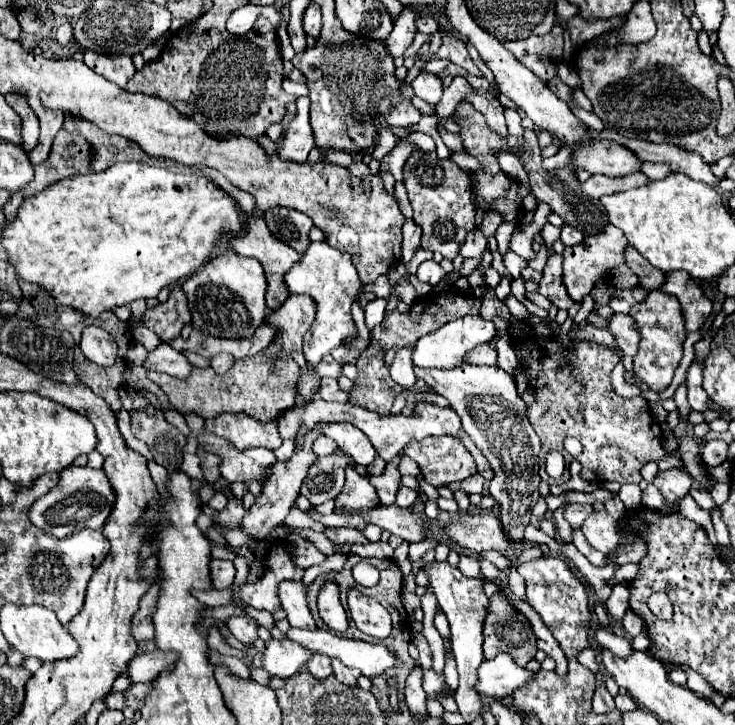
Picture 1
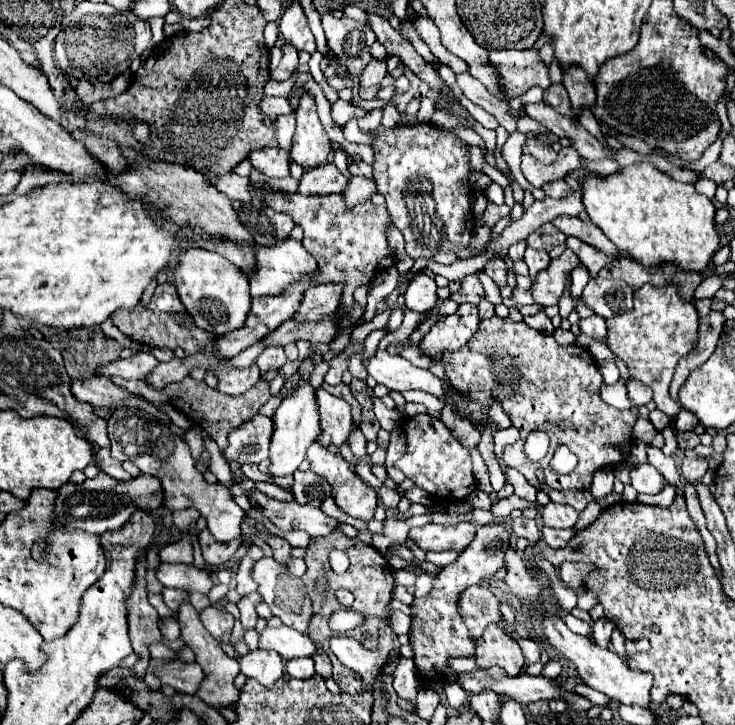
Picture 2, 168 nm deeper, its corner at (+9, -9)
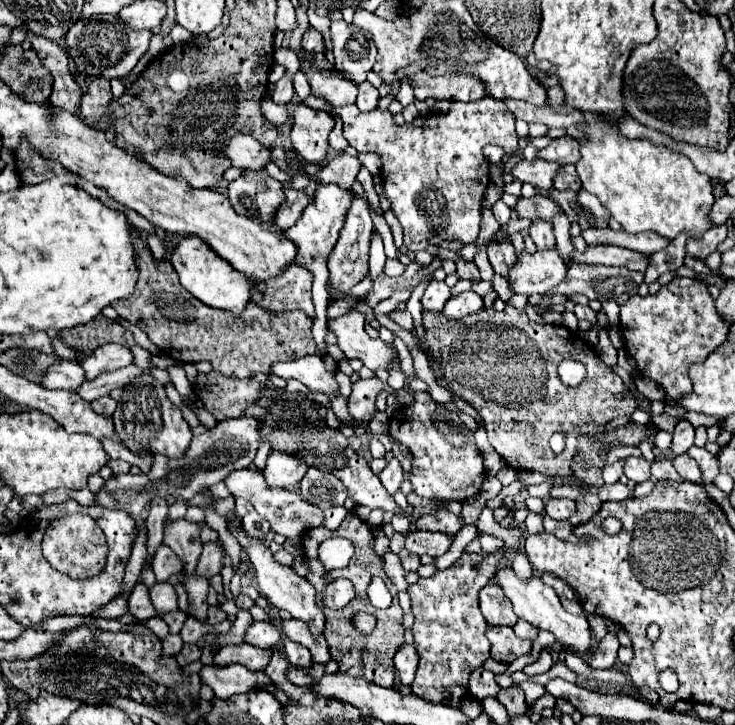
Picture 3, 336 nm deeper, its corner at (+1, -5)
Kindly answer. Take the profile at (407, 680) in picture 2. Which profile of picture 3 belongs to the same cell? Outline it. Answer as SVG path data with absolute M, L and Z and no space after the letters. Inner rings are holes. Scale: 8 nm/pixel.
M405 644L397 650L393 662L395 662L395 670L399 674L399 680L403 686L411 686L413 684L413 678L415 678L415 670L417 670L417 660L419 660L419 654L413 646Z

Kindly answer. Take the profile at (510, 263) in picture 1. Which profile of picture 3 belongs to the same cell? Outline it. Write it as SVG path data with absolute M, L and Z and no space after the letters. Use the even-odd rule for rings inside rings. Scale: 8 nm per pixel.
M505 240L501 244L489 244L487 254L489 254L489 262L491 262L495 274L501 274L501 276L507 276L511 266L515 266L515 262L517 262L517 254L509 240Z

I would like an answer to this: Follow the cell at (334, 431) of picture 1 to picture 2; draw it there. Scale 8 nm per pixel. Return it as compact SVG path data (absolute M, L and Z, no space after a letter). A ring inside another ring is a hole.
M323 388L315 390L315 398L317 398L317 406L319 406L319 416L321 416L321 434L317 438L317 442L321 446L341 446L347 442L347 436L353 428L353 420L351 420L351 406L329 394Z

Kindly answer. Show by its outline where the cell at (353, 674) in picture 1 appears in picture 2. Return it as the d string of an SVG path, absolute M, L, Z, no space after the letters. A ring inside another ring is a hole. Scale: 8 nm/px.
M319 646L319 650L317 650L315 654L317 654L317 656L313 658L313 662L315 662L315 670L317 670L323 678L331 676L331 660L329 660L327 654L321 650L321 646Z

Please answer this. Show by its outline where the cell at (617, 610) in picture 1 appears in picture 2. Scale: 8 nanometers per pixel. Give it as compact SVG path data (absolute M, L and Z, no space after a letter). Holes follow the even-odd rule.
M607 618L603 620L597 620L593 624L593 632L591 632L591 638L595 640L597 646L603 646L603 648L609 648L609 642L611 642L611 632L615 630L613 622L609 622Z

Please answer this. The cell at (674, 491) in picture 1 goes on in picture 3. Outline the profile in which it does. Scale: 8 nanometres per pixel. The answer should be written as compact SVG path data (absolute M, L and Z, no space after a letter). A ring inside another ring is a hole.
M627 458L623 472L635 484L647 482L651 478L651 462L647 462L645 458Z

